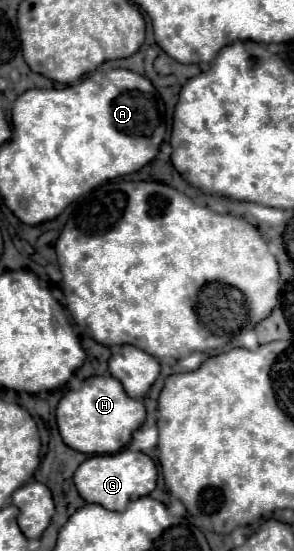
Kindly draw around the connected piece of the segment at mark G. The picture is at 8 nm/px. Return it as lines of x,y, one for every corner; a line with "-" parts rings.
121,450
117,454
103,454
103,456
91,456
89,460
85,460
75,476
73,482
81,494
81,498
85,502
93,502
99,504
107,510
115,510
121,512
125,510
129,500
147,496
155,490
155,482
157,482
157,466
155,462
143,454
143,452
133,452
133,450

